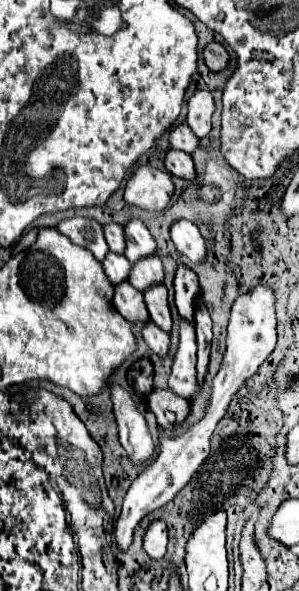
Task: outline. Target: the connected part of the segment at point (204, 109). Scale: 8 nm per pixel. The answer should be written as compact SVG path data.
M196 92L188 100L188 126L198 138L204 138L212 130L212 114L214 114L214 98L210 92Z

